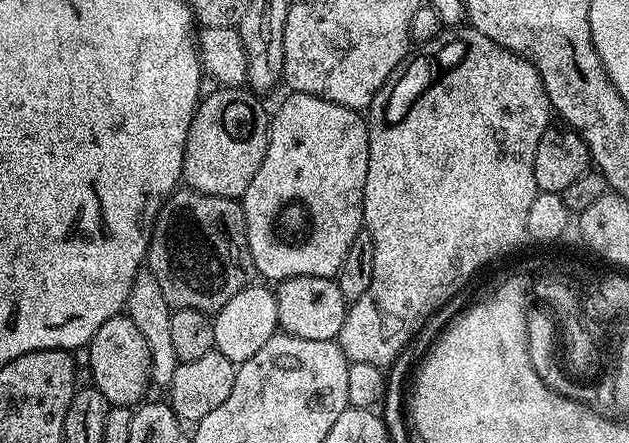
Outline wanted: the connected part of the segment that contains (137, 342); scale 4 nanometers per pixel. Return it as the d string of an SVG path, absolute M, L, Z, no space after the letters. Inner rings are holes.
M119 314L108 318L108 322L104 322L104 326L100 326L90 340L89 352L90 372L94 375L93 387L98 388L112 406L130 408L145 397L142 395L146 387L152 384L148 342L144 342L144 334L136 330L136 322L132 322L129 316Z

